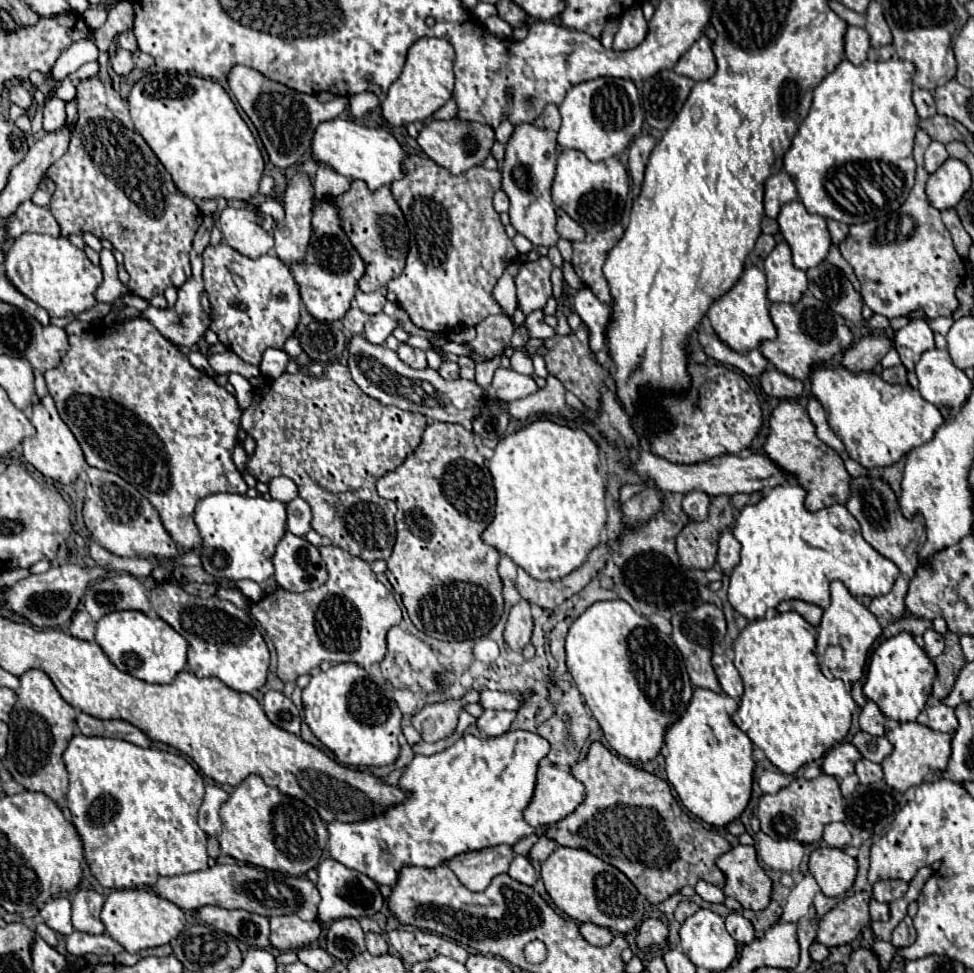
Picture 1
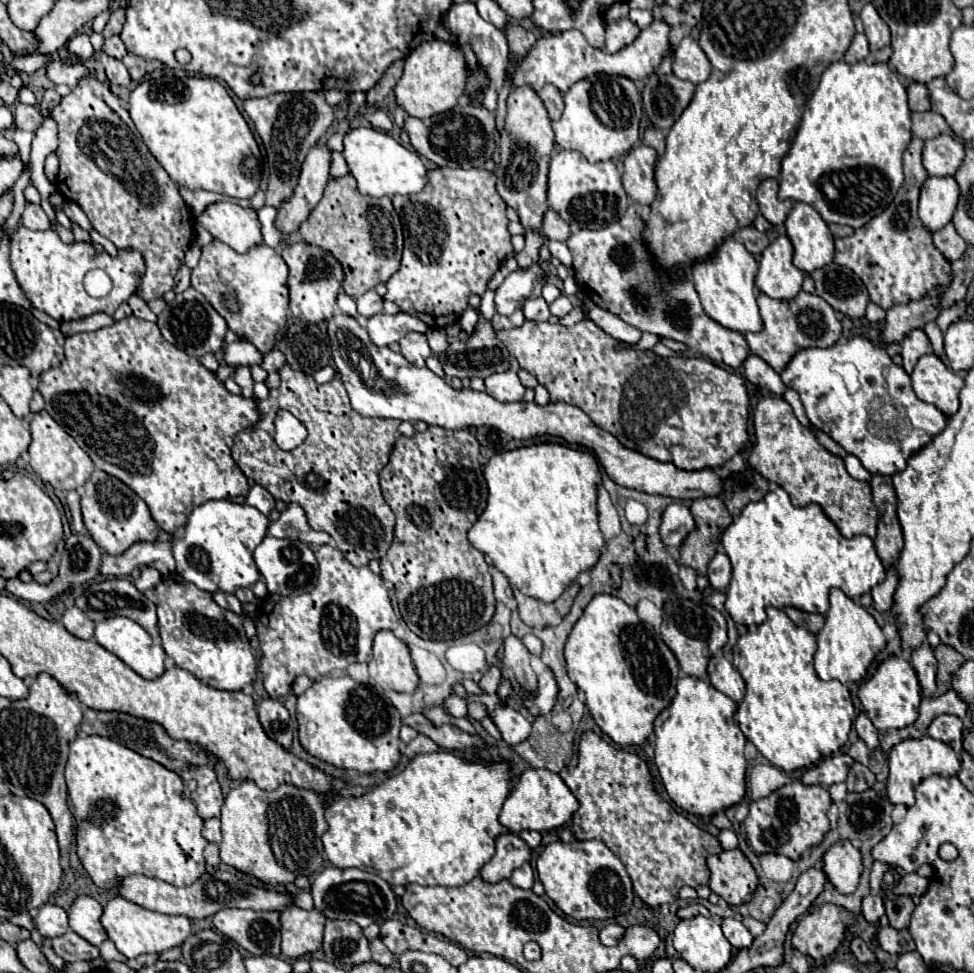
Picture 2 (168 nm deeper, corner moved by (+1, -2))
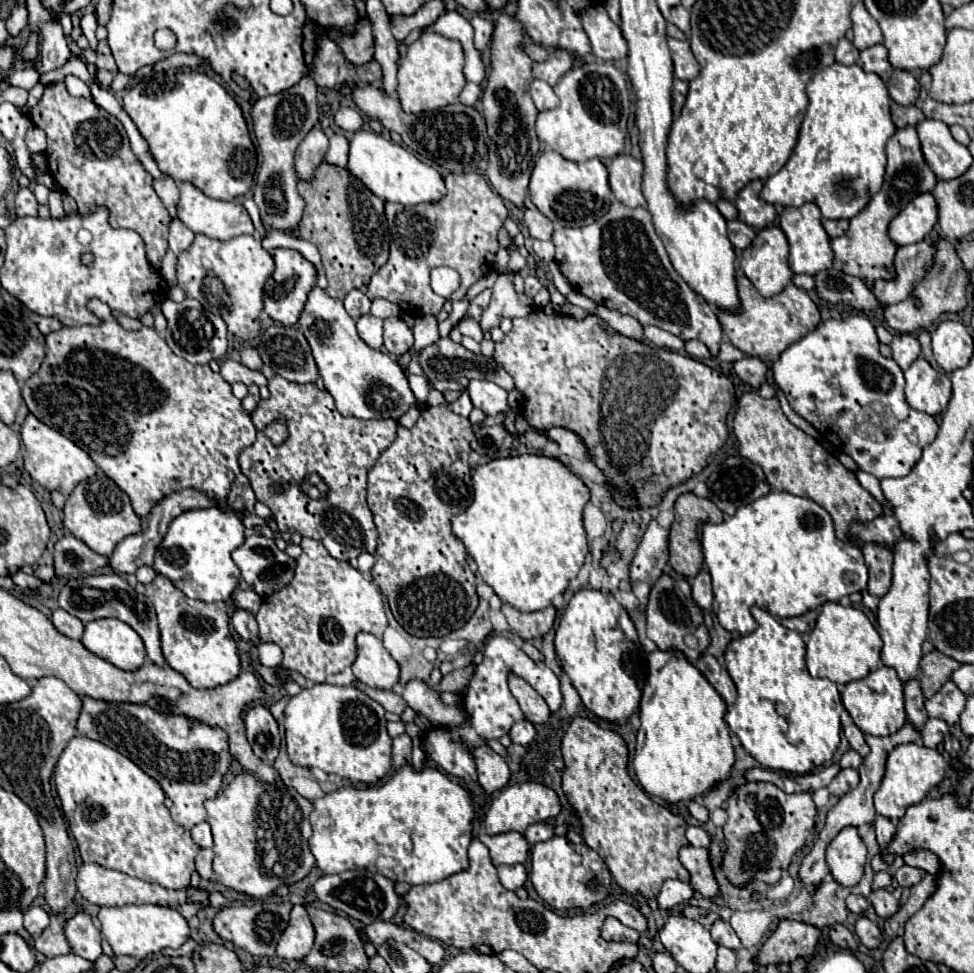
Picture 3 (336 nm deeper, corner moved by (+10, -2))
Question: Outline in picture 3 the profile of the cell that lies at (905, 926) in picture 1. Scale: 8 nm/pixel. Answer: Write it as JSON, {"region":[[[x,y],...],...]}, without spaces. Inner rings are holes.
{"region":[[[860,916],[856,920],[856,934],[860,936],[860,940],[866,948],[878,948],[882,942],[882,932],[878,930],[878,926],[874,922],[866,920],[866,916]]]}

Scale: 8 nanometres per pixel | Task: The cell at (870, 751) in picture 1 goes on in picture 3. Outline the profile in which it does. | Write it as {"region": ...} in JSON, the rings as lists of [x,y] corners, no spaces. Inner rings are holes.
{"region":[[[848,750],[842,758],[840,758],[840,768],[858,768],[860,766],[860,762],[862,762],[862,756],[858,754],[858,752],[854,752],[854,750]]]}

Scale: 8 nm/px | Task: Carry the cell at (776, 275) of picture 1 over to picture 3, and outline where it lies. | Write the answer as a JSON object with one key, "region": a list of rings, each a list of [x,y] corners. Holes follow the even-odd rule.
{"region":[[[780,226],[760,230],[754,242],[742,252],[742,272],[764,298],[780,294],[792,282],[794,272],[788,266],[788,254],[788,240]]]}

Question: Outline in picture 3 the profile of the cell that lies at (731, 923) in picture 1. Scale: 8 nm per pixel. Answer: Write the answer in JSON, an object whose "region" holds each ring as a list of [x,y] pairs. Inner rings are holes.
{"region":[[[716,920],[710,928],[710,934],[712,934],[712,940],[718,944],[718,946],[724,946],[724,948],[730,948],[730,950],[738,950],[742,944],[740,944],[740,938],[734,934],[732,926],[724,920]]]}

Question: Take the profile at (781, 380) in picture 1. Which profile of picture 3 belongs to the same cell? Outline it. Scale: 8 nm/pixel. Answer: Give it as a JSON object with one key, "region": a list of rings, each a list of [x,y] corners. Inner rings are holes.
{"region":[[[748,356],[744,360],[734,362],[734,370],[736,370],[740,380],[748,382],[752,388],[758,388],[760,384],[766,382],[766,370],[768,370],[768,366],[760,358]]]}

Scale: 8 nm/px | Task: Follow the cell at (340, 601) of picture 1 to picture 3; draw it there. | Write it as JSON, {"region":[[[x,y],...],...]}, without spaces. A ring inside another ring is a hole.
{"region":[[[302,538],[300,542],[302,554],[296,558],[294,568],[294,580],[282,590],[278,590],[274,596],[264,598],[256,622],[260,626],[260,640],[274,642],[284,652],[284,662],[292,672],[300,672],[304,678],[312,682],[324,682],[328,676],[342,672],[344,668],[352,666],[356,660],[356,634],[358,632],[372,632],[374,636],[382,636],[382,632],[388,626],[386,614],[384,614],[384,602],[380,590],[366,580],[356,568],[352,568],[346,560],[336,560],[328,554],[328,550],[322,546],[322,542],[312,538]]]}

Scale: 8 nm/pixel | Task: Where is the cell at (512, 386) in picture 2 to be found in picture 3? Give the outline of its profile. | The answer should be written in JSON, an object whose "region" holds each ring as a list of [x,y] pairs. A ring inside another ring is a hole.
{"region":[[[472,380],[468,386],[474,408],[480,408],[486,416],[508,412],[508,394],[498,384],[488,380]]]}

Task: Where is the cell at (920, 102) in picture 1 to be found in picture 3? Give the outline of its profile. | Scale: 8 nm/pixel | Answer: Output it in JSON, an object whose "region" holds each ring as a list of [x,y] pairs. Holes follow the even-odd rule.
{"region":[[[894,70],[888,80],[888,94],[902,106],[914,104],[918,98],[918,80],[908,70]]]}

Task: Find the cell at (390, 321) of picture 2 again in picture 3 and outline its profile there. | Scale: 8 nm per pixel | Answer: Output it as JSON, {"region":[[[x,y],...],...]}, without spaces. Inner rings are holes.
{"region":[[[364,314],[358,318],[356,326],[358,326],[360,338],[370,348],[382,348],[382,320],[380,318],[376,318],[372,314]]]}

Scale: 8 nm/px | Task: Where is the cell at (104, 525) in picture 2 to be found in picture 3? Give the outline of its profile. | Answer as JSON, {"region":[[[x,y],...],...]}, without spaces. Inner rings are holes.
{"region":[[[98,470],[96,476],[80,482],[74,488],[62,512],[64,512],[64,526],[72,532],[72,536],[82,540],[88,548],[94,548],[94,552],[102,556],[110,556],[120,540],[142,530],[140,518],[134,514],[128,494],[122,492],[102,470]]]}

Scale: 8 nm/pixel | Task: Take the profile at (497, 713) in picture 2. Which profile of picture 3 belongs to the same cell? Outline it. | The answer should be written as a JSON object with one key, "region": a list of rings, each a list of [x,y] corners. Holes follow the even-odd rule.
{"region":[[[522,720],[518,724],[512,726],[510,730],[510,738],[514,744],[520,744],[520,746],[530,746],[536,742],[536,728],[532,726],[532,722],[528,720]]]}

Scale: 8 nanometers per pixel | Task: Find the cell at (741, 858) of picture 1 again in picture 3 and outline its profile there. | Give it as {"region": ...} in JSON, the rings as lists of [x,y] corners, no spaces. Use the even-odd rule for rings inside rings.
{"region":[[[684,846],[680,850],[680,862],[690,872],[692,890],[700,892],[704,898],[714,898],[714,896],[720,894],[718,882],[714,880],[714,874],[712,874],[712,868],[710,868],[710,858],[708,858],[706,848]]]}

